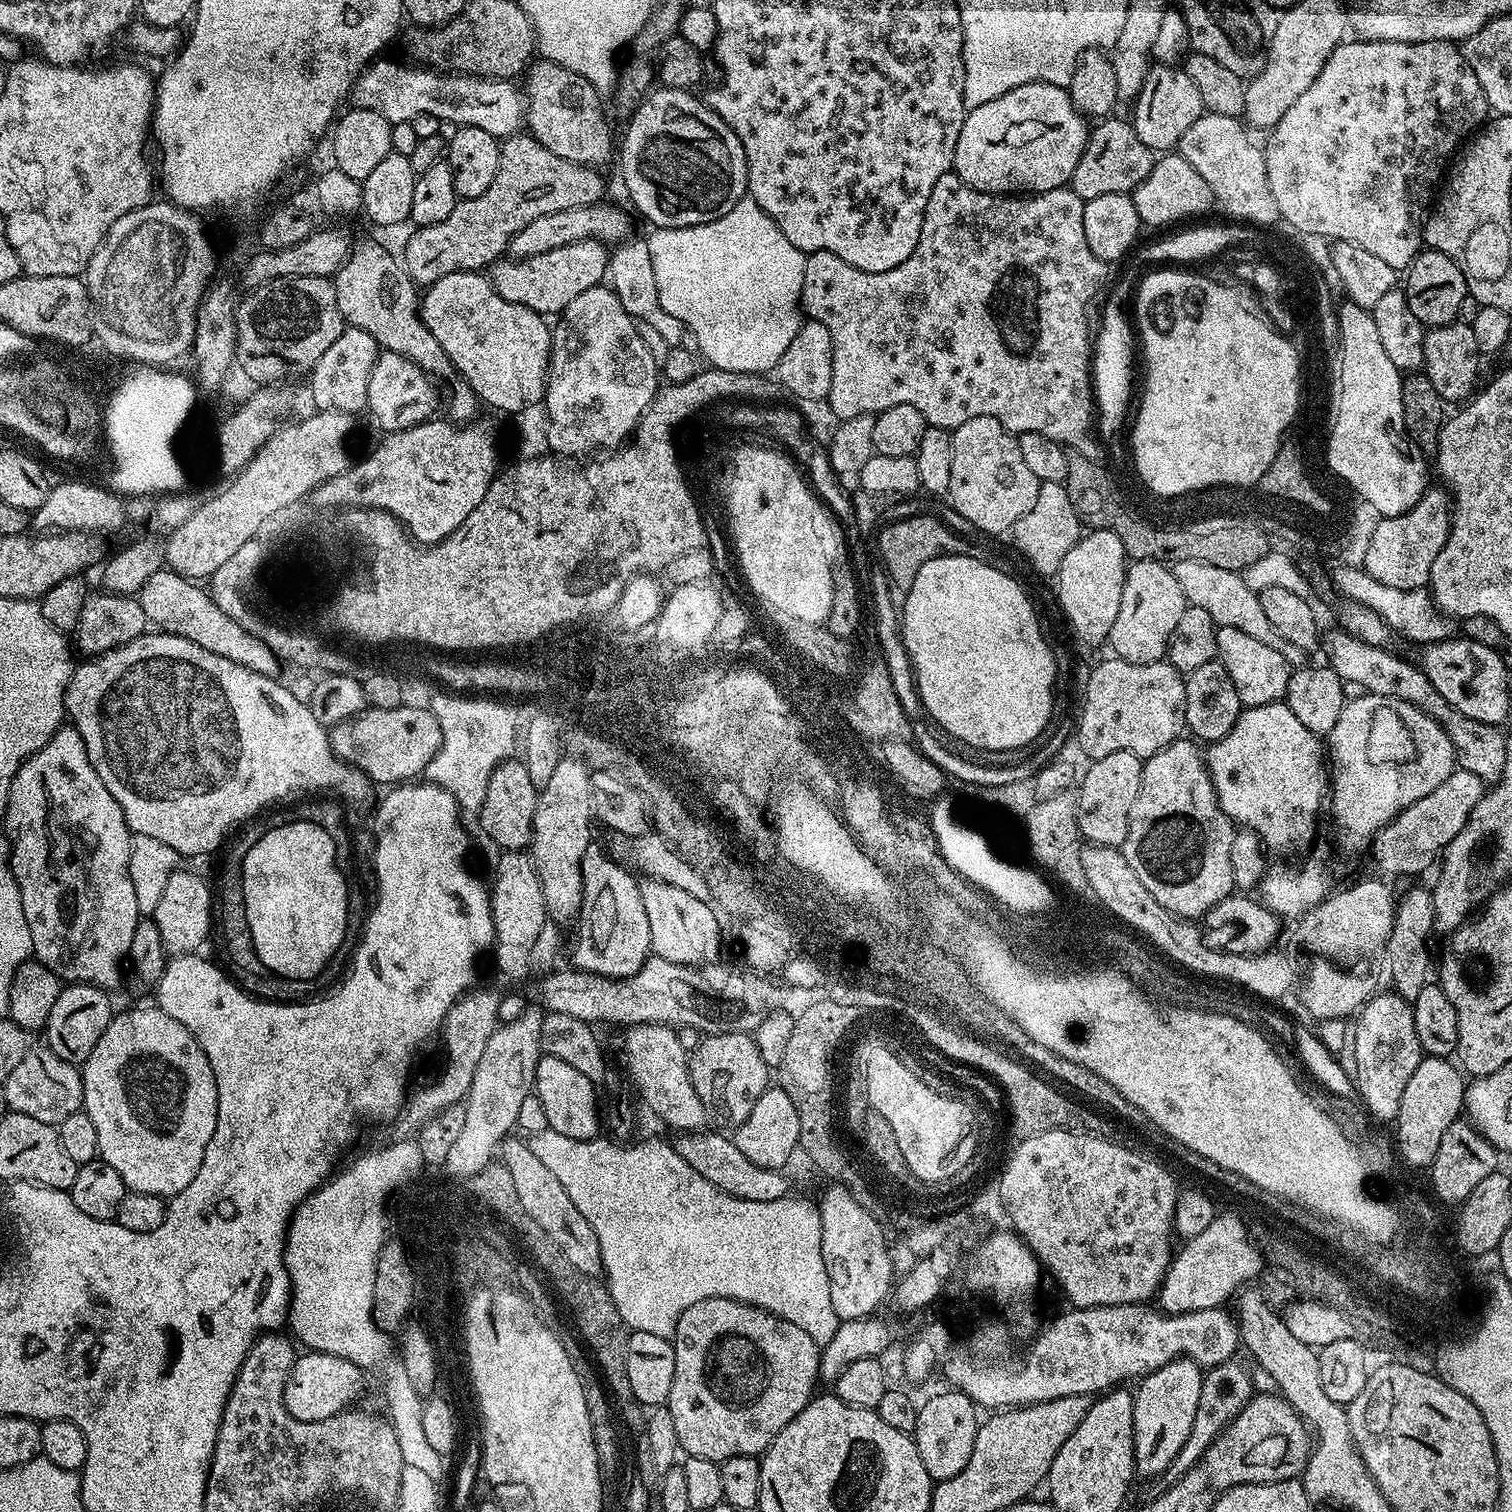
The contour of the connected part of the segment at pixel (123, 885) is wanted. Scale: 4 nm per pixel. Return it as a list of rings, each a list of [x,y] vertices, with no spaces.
[[[62,726],[42,746],[42,750],[35,752],[27,762],[14,774],[12,785],[8,791],[8,805],[2,810],[4,816],[3,831],[8,834],[8,846],[10,849],[10,863],[12,873],[20,887],[22,898],[22,914],[28,923],[30,930],[30,942],[32,943],[32,956],[46,965],[51,972],[59,976],[61,981],[74,984],[92,984],[95,988],[113,990],[120,984],[120,967],[125,967],[128,951],[130,950],[130,938],[134,938],[134,926],[142,919],[138,910],[138,897],[134,895],[134,882],[130,882],[130,842],[133,835],[128,827],[128,818],[122,814],[122,806],[114,802],[114,794],[106,790],[102,778],[98,778],[98,770],[90,762],[86,752],[86,742],[82,742],[82,734],[71,726]]]

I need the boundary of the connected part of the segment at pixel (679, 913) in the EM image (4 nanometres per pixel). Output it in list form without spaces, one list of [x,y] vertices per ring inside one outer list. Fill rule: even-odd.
[[[647,878],[639,881],[642,894],[642,906],[646,906],[646,919],[650,922],[650,942],[655,955],[666,958],[666,962],[678,962],[686,966],[712,966],[720,956],[720,921],[717,909],[708,900],[694,898],[694,894],[686,894],[686,890],[678,890],[678,886],[670,886],[666,882],[658,882]]]

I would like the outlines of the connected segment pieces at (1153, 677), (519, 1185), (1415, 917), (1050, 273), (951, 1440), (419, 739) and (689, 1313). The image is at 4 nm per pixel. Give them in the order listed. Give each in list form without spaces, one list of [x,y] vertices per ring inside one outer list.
[[[1119,658],[1111,659],[1102,661],[1084,684],[1084,705],[1080,708],[1080,725],[1074,732],[1074,739],[1080,743],[1089,761],[1119,752],[1147,758],[1167,744],[1181,739],[1186,728],[1186,686],[1185,677],[1180,671],[1164,660],[1155,660],[1152,664],[1135,664]]]
[[[505,1139],[500,1144],[498,1156],[505,1168],[510,1170],[510,1175],[514,1180],[511,1195],[521,1202],[519,1211],[527,1219],[534,1221],[536,1227],[541,1228],[544,1234],[556,1243],[558,1250],[562,1250],[562,1254],[572,1263],[574,1270],[582,1270],[582,1274],[587,1276],[599,1277],[604,1271],[604,1263],[594,1228],[590,1226],[590,1222],[586,1222],[586,1218],[582,1218],[578,1206],[570,1202],[570,1194],[562,1190],[558,1178],[554,1178],[554,1174],[550,1174],[545,1164],[530,1150],[527,1139],[512,1139]]]
[[[1412,888],[1395,905],[1394,920],[1385,951],[1386,962],[1396,994],[1406,1001],[1414,1001],[1418,991],[1428,983],[1430,976],[1430,956],[1428,954],[1428,932],[1432,932],[1433,902],[1431,891],[1425,888]]]
[[[950,171],[942,174],[942,178],[938,178],[938,183],[934,185],[934,194],[924,211],[922,234],[918,238],[918,246],[914,246],[914,254],[910,254],[906,262],[894,266],[894,270],[863,272],[850,266],[850,262],[842,262],[838,254],[811,253],[804,262],[800,306],[807,319],[822,322],[822,326],[830,330],[834,374],[830,374],[826,404],[827,407],[832,407],[835,419],[841,421],[871,416],[882,410],[890,410],[890,406],[914,406],[914,410],[922,414],[925,425],[951,430],[962,426],[962,422],[970,422],[970,418],[993,416],[998,422],[1002,422],[1008,432],[1046,434],[1046,438],[1059,440],[1065,448],[1096,460],[1101,445],[1094,427],[1094,377],[1090,371],[1090,357],[1094,348],[1090,343],[1090,332],[1088,336],[1088,303],[1103,286],[1109,265],[1094,258],[1090,245],[1086,242],[1086,229],[1082,227],[1084,201],[1068,186],[1035,194],[979,192],[962,182],[955,171]]]
[[[947,1391],[940,1392],[937,1396],[930,1397],[925,1404],[919,1405],[920,1413],[914,1433],[922,1466],[926,1466],[933,1482],[949,1480],[954,1478],[954,1474],[962,1474],[962,1470],[966,1470],[966,1462],[970,1462],[970,1454],[974,1454],[978,1405],[966,1393]]]
[[[401,706],[394,710],[382,710],[381,708],[369,707],[359,716],[331,725],[330,743],[334,754],[352,768],[359,768],[373,785],[396,786],[401,782],[412,782],[426,770],[426,766],[438,754],[442,746],[442,730],[438,718],[427,708],[408,708]]]
[[[706,1298],[702,1302],[694,1302],[694,1306],[690,1306],[690,1310],[686,1310],[682,1318],[678,1318],[674,1337],[674,1386],[670,1386],[666,1405],[670,1410],[670,1418],[674,1418],[674,1430],[678,1430],[678,1442],[681,1449],[688,1456],[717,1462],[731,1456],[759,1457],[771,1446],[774,1437],[812,1401],[817,1391],[816,1384],[818,1385],[820,1380],[820,1350],[821,1345],[816,1344],[814,1338],[806,1334],[806,1330],[794,1326],[794,1322],[786,1322],[786,1318],[775,1316],[773,1312],[767,1312],[752,1304],[743,1304],[730,1298]]]

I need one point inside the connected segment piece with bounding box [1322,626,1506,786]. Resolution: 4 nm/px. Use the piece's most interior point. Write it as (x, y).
(1480, 747)

